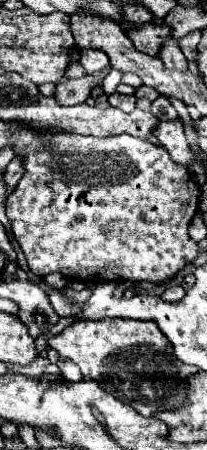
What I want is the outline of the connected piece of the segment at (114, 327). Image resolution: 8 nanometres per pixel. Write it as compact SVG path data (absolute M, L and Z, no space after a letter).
M75 321L59 335L49 337L47 345L55 349L61 359L79 365L83 379L99 381L103 391L123 403L129 403L143 417L151 417L161 409L181 407L187 401L187 381L177 377L171 343L163 337L155 321Z

